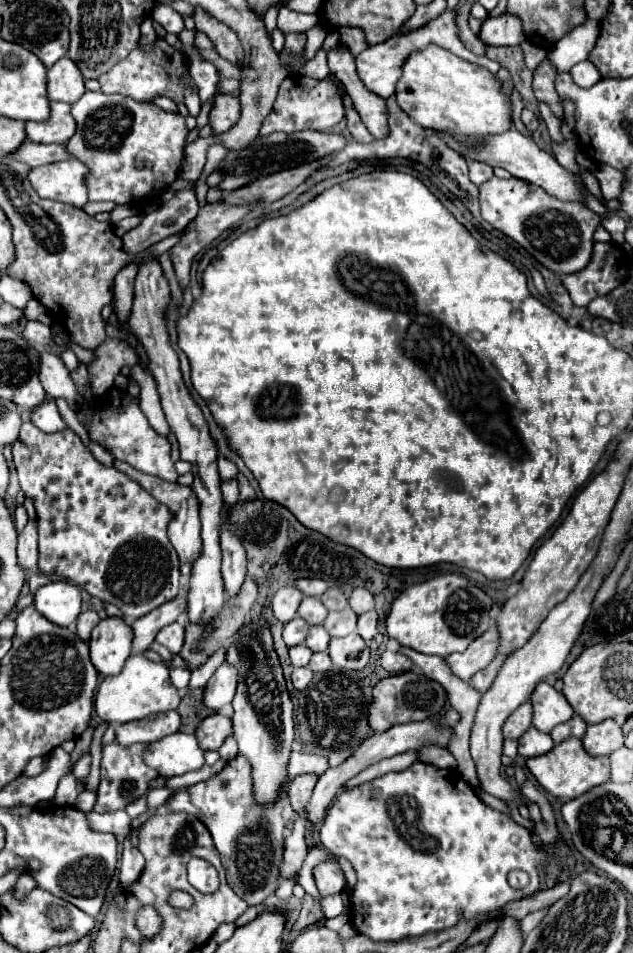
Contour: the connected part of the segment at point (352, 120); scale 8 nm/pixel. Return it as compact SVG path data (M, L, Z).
M347 108L345 118L347 118L347 130L349 130L351 136L353 136L353 142L357 142L357 144L369 144L369 142L375 140L375 138L369 134L369 130L365 128L365 124L361 122L359 114L357 114L353 108Z

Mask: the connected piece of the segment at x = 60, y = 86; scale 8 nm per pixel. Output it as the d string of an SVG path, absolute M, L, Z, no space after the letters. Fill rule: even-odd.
M67 56L49 68L49 72L47 72L47 96L49 96L49 100L73 104L83 94L85 94L83 76Z

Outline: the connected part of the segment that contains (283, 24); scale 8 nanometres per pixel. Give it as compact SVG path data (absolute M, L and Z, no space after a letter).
M283 6L279 10L279 16L277 16L277 28L281 28L283 34L287 34L287 32L307 32L315 24L319 24L317 14L295 12L295 10L289 10L287 6Z

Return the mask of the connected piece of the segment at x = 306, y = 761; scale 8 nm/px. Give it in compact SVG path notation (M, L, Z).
M293 752L291 754L291 760L289 760L287 776L289 776L289 780L293 780L299 774L317 774L317 776L321 776L327 768L329 768L329 764L327 764L327 758L325 756Z

